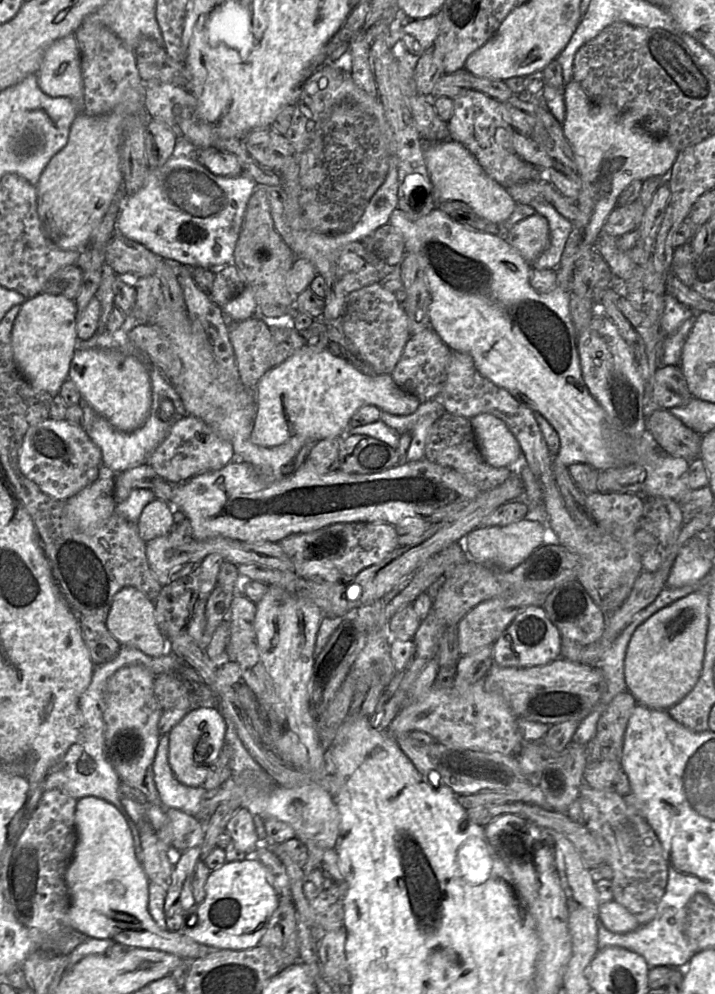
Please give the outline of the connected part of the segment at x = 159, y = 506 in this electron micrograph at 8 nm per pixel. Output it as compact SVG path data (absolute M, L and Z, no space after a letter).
M155 499L144 507L136 524L141 538L149 542L177 525L175 511L167 501Z

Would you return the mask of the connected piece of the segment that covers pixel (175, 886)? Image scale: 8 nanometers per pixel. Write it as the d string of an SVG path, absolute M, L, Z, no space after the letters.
M201 845L188 848L174 866L172 883L166 890L164 903L165 928L171 932L179 931L196 905L192 892L192 878L197 861L200 860Z

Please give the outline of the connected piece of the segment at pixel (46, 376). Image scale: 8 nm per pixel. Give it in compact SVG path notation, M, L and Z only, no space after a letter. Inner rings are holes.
M41 292L21 304L12 329L13 354L20 374L33 387L52 397L57 396L68 379L78 344L77 308L73 299Z

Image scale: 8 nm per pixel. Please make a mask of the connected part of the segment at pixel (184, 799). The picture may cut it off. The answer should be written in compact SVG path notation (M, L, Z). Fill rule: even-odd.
M169 734L161 736L157 747L153 772L160 800L165 807L172 807L206 821L209 816L205 811L205 800L213 793L203 786L192 787L181 783L174 775L168 759Z

